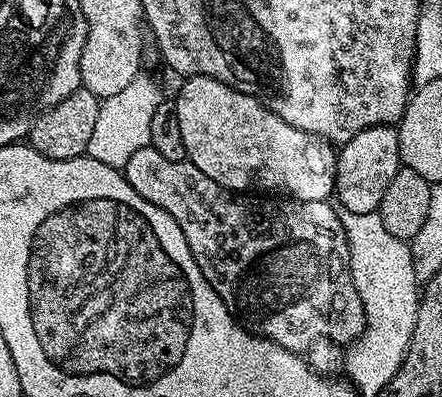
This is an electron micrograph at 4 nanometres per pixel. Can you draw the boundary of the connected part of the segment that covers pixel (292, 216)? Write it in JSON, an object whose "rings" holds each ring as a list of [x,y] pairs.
{"rings":[[[151,147],[136,150],[136,154],[132,154],[132,158],[128,158],[124,175],[128,183],[132,186],[132,190],[136,190],[136,194],[140,194],[140,198],[144,198],[148,202],[160,206],[174,219],[176,226],[180,226],[180,230],[188,242],[188,250],[192,250],[192,258],[196,262],[196,266],[200,266],[204,278],[212,286],[212,290],[216,290],[216,294],[224,302],[226,309],[233,314],[234,319],[243,328],[247,328],[249,332],[254,333],[256,336],[263,336],[265,340],[271,340],[288,350],[302,354],[305,353],[306,347],[310,343],[321,336],[332,339],[343,346],[349,346],[366,329],[364,302],[360,302],[360,294],[356,290],[354,279],[348,270],[350,251],[348,250],[348,242],[346,241],[346,231],[342,225],[342,217],[339,209],[333,203],[325,200],[308,202],[307,200],[295,200],[293,198],[271,199],[266,194],[239,194],[237,191],[220,186],[212,178],[208,178],[208,174],[204,174],[204,170],[200,170],[194,164],[191,164],[189,159],[169,160],[168,158],[164,158],[164,154],[160,154],[156,149]]]}

